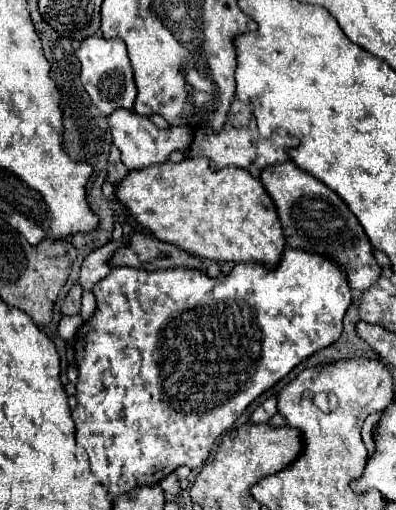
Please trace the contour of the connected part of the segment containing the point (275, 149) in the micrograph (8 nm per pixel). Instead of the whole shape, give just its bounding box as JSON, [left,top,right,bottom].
[190,101,288,177]

